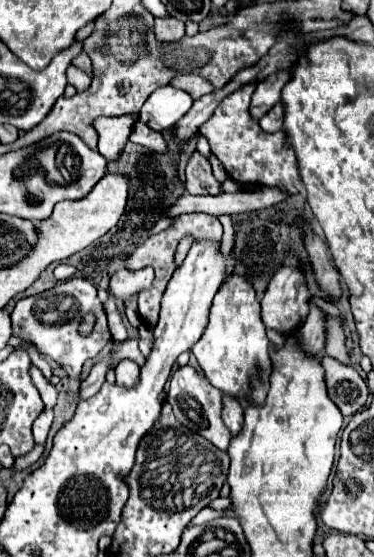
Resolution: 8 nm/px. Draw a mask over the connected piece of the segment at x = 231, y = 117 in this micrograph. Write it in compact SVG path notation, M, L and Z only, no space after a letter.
M245 85L239 91L227 95L215 113L199 127L201 135L209 141L213 155L223 163L227 175L243 185L263 185L277 187L285 195L297 195L297 163L293 151L285 145L285 133L263 133L257 121L249 115L249 101L255 85Z

